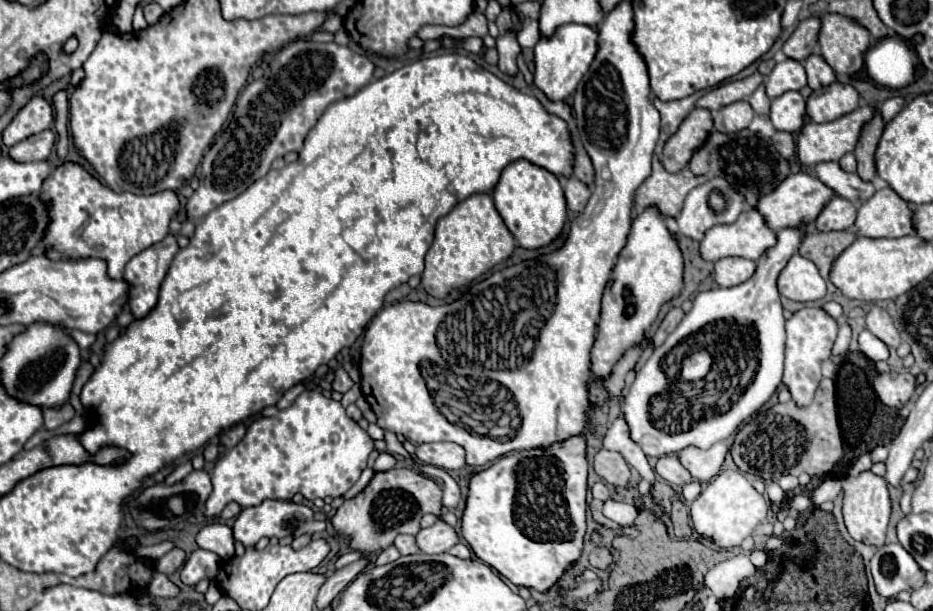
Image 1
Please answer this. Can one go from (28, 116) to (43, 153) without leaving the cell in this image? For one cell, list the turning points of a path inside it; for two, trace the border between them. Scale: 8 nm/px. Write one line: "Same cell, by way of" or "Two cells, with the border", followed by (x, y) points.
Two cells, with the border (6, 149), (11, 148), (31, 135), (51, 128)

